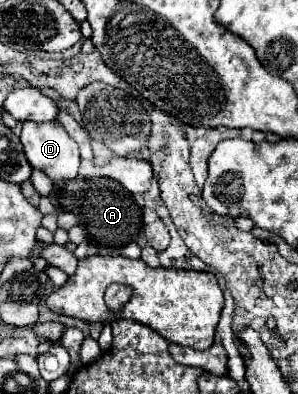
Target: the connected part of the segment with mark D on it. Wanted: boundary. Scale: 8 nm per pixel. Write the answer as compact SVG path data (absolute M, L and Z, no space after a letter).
M22 123L20 131L20 143L24 147L26 159L30 167L44 171L54 183L66 181L66 179L76 179L78 177L78 167L80 167L80 151L78 143L68 137L68 133L62 129L60 123Z

